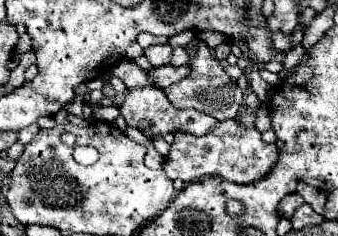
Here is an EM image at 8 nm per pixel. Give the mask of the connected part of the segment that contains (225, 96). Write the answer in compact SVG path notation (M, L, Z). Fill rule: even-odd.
M199 41L199 49L197 49L195 57L189 61L189 65L191 65L191 73L183 81L169 85L165 89L165 95L171 101L171 105L177 105L179 109L197 109L201 113L215 117L217 121L237 117L237 113L243 105L243 91L239 89L237 81L231 79L223 71L221 63L213 57L213 53L209 51L209 47L203 41Z

